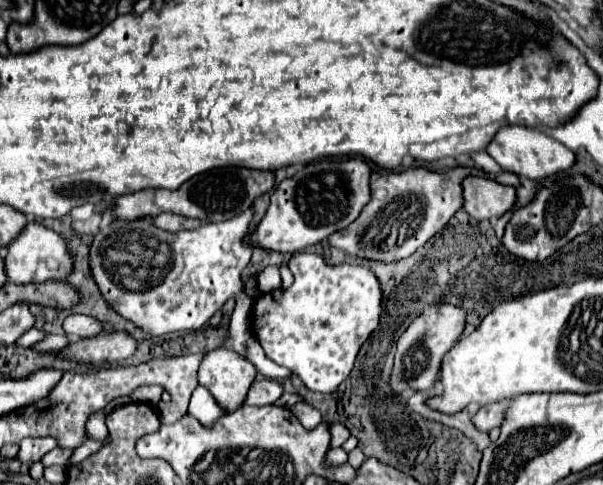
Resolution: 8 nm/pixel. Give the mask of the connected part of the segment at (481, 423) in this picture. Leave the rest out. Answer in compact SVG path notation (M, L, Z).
M501 402L482 407L476 415L472 415L474 427L476 427L478 431L484 431L484 433L488 433L490 429L498 427L498 423L502 423L504 420L506 407L507 404Z

